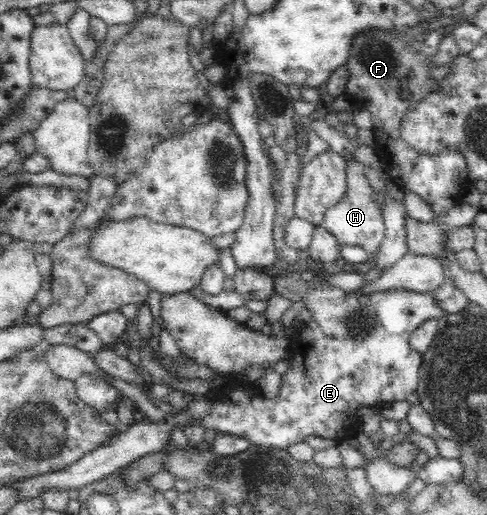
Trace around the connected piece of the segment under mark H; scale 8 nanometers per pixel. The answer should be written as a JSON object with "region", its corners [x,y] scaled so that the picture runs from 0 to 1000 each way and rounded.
{"region":[[[721,311],[710,318],[713,361],[708,381],[696,384],[688,398],[671,402],[655,437],[676,449],[696,474],[741,478],[756,491],[774,489],[778,474],[791,462],[786,398],[770,386],[768,367],[754,348],[752,324],[741,315]]]}

